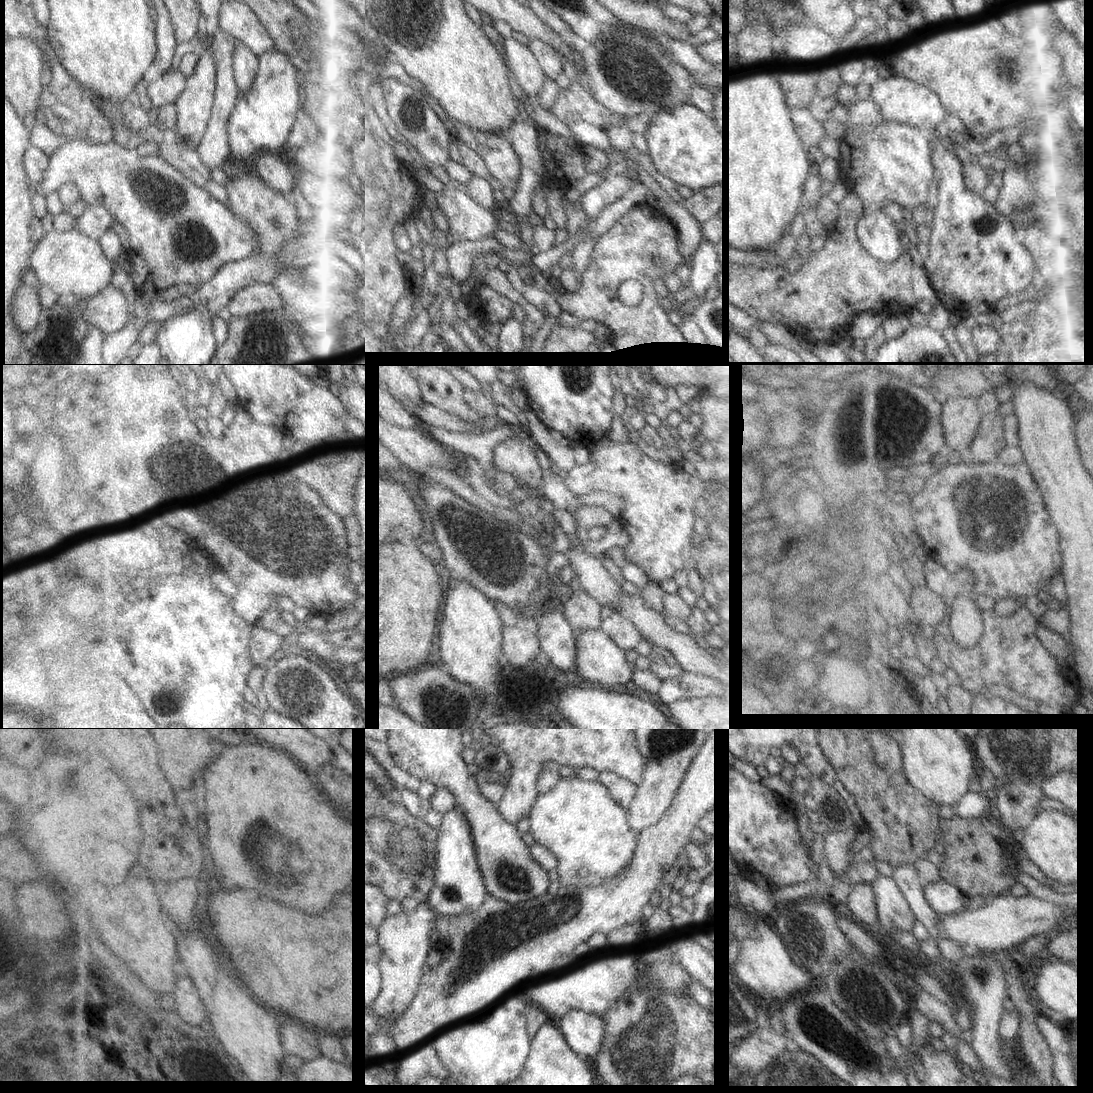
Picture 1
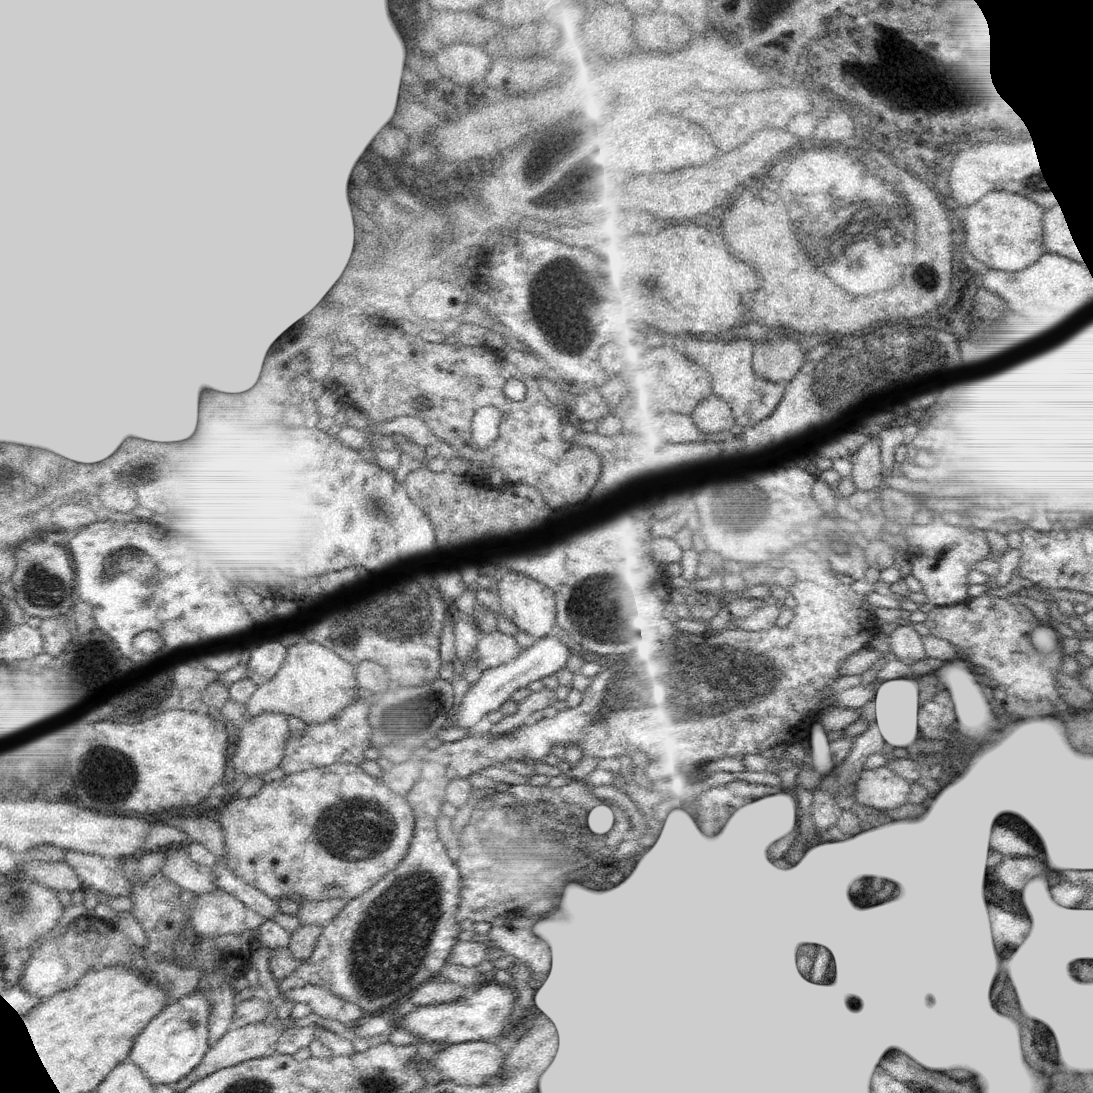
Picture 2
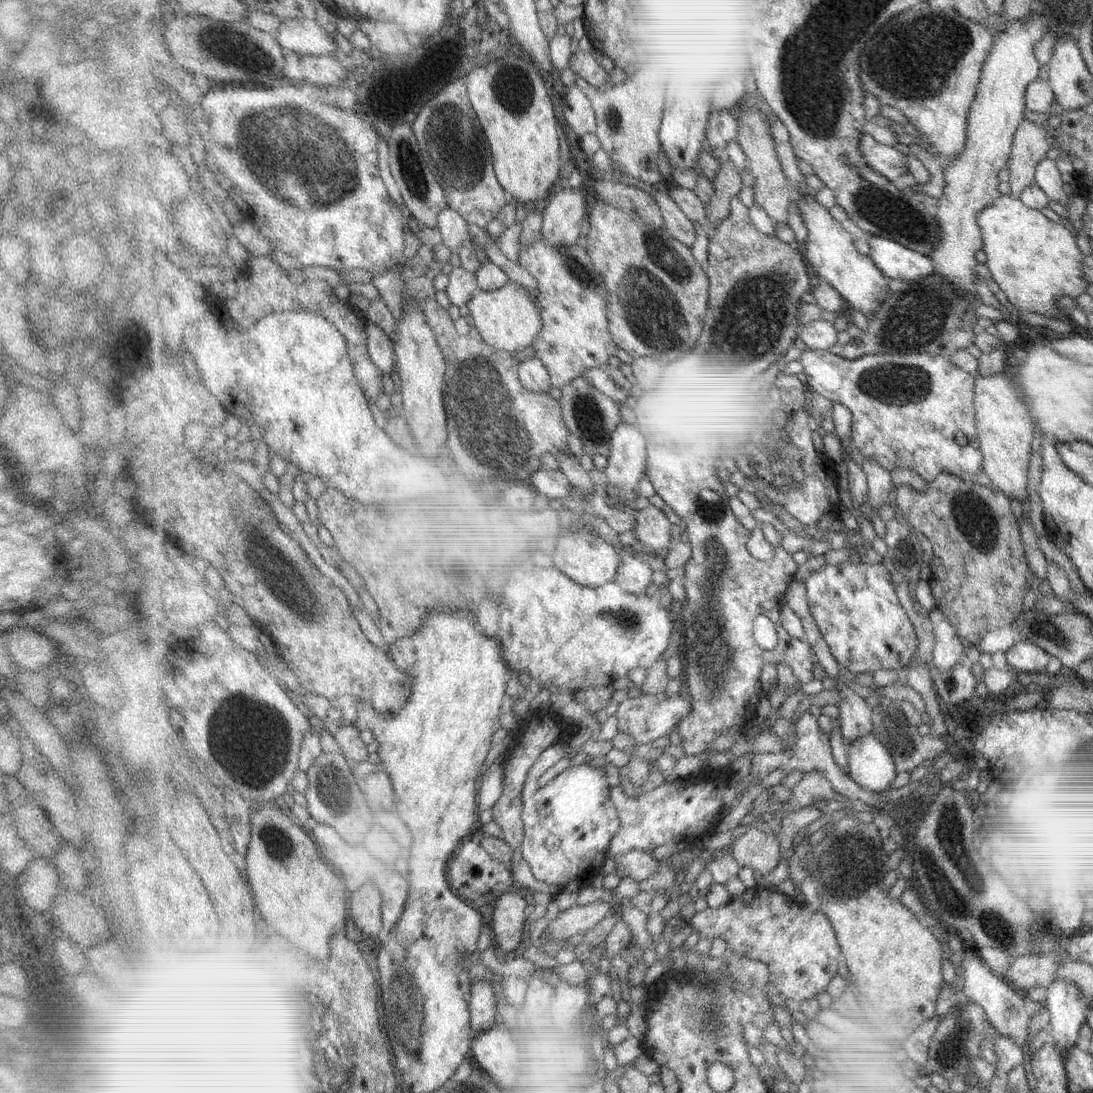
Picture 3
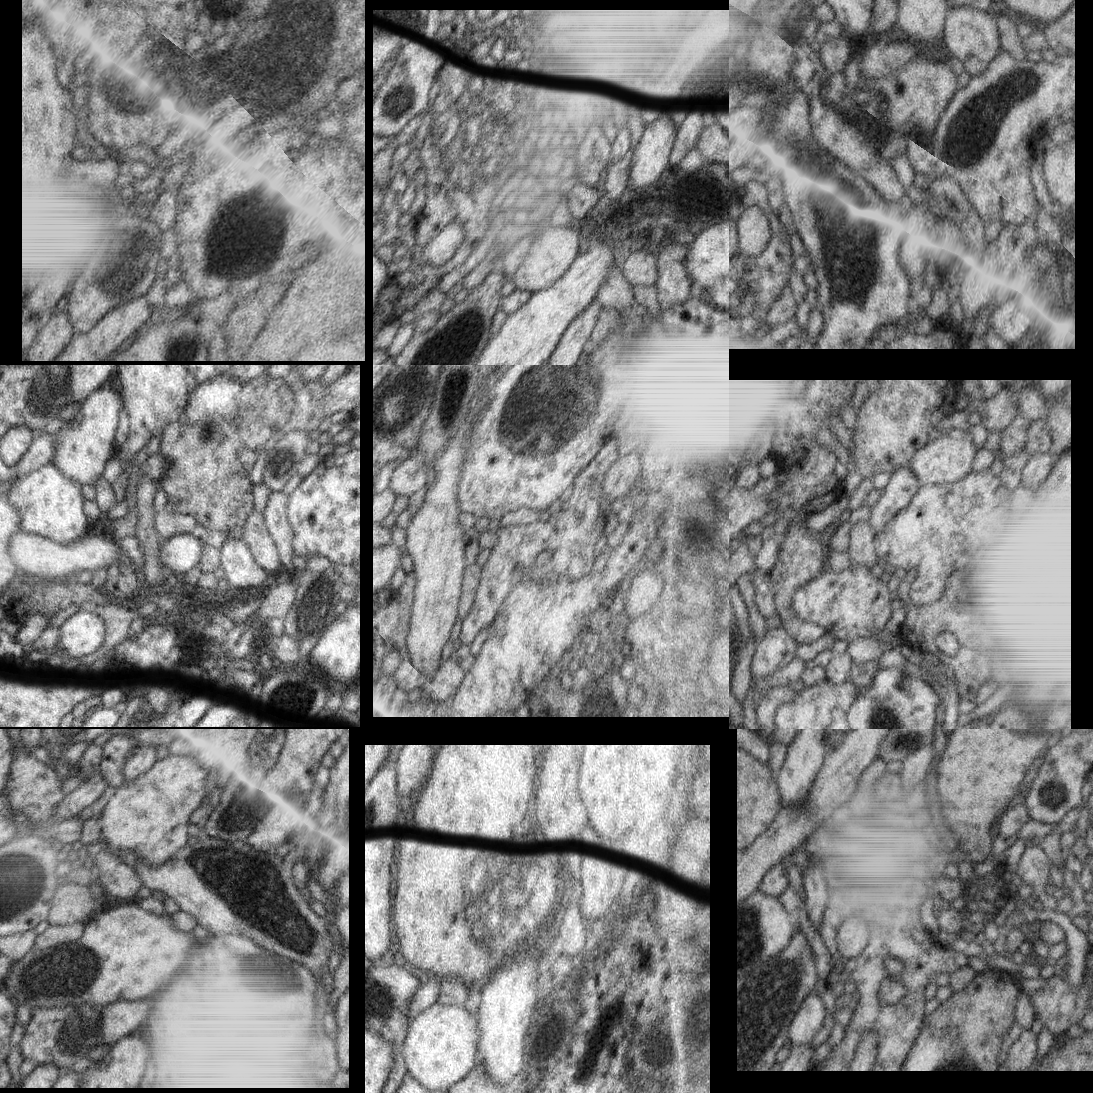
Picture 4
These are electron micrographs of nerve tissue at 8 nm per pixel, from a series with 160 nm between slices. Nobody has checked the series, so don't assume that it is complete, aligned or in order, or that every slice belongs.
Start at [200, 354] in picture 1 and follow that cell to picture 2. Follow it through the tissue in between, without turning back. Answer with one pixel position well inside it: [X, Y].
[495, 688]

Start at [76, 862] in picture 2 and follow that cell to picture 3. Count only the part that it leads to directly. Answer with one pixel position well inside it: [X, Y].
[587, 66]

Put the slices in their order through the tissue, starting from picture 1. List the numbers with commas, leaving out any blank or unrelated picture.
1, 4, 3, 2

